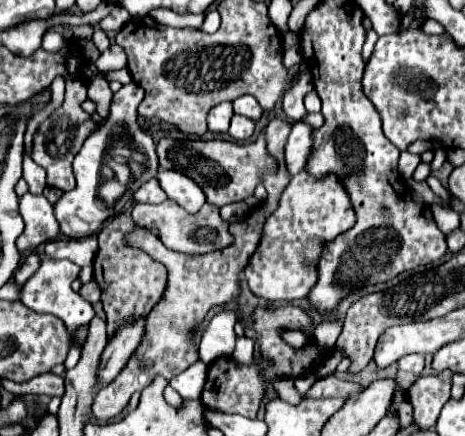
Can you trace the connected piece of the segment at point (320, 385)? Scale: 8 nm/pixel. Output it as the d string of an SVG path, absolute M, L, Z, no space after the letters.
M329 375L329 377L317 379L313 383L313 387L305 393L305 397L311 397L311 399L319 399L319 397L345 397L345 399L349 399L351 395L357 395L361 391L363 391L363 387L359 383L339 381L333 375Z

